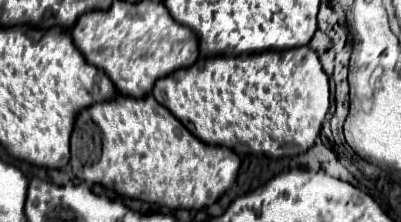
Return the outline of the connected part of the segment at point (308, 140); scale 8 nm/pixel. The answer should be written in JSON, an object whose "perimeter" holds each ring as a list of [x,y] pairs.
{"perimeter":[[[310,47],[262,51],[238,57],[202,57],[192,67],[178,69],[156,81],[152,95],[206,145],[220,145],[238,153],[256,151],[266,153],[268,157],[290,157],[308,151],[318,139],[330,107],[328,77],[322,71],[318,55]]]}

